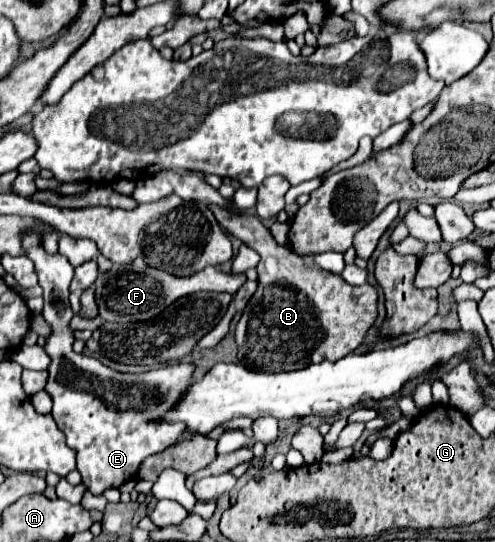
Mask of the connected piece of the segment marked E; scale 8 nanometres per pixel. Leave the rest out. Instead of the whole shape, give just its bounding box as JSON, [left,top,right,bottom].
[21,230,195,494]

